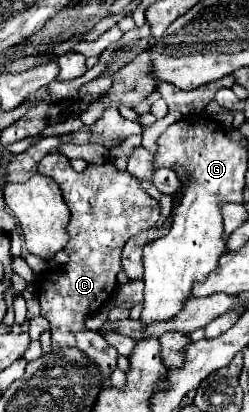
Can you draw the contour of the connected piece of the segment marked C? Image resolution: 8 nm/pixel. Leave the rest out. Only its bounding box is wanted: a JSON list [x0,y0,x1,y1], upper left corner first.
[38,153,160,377]

